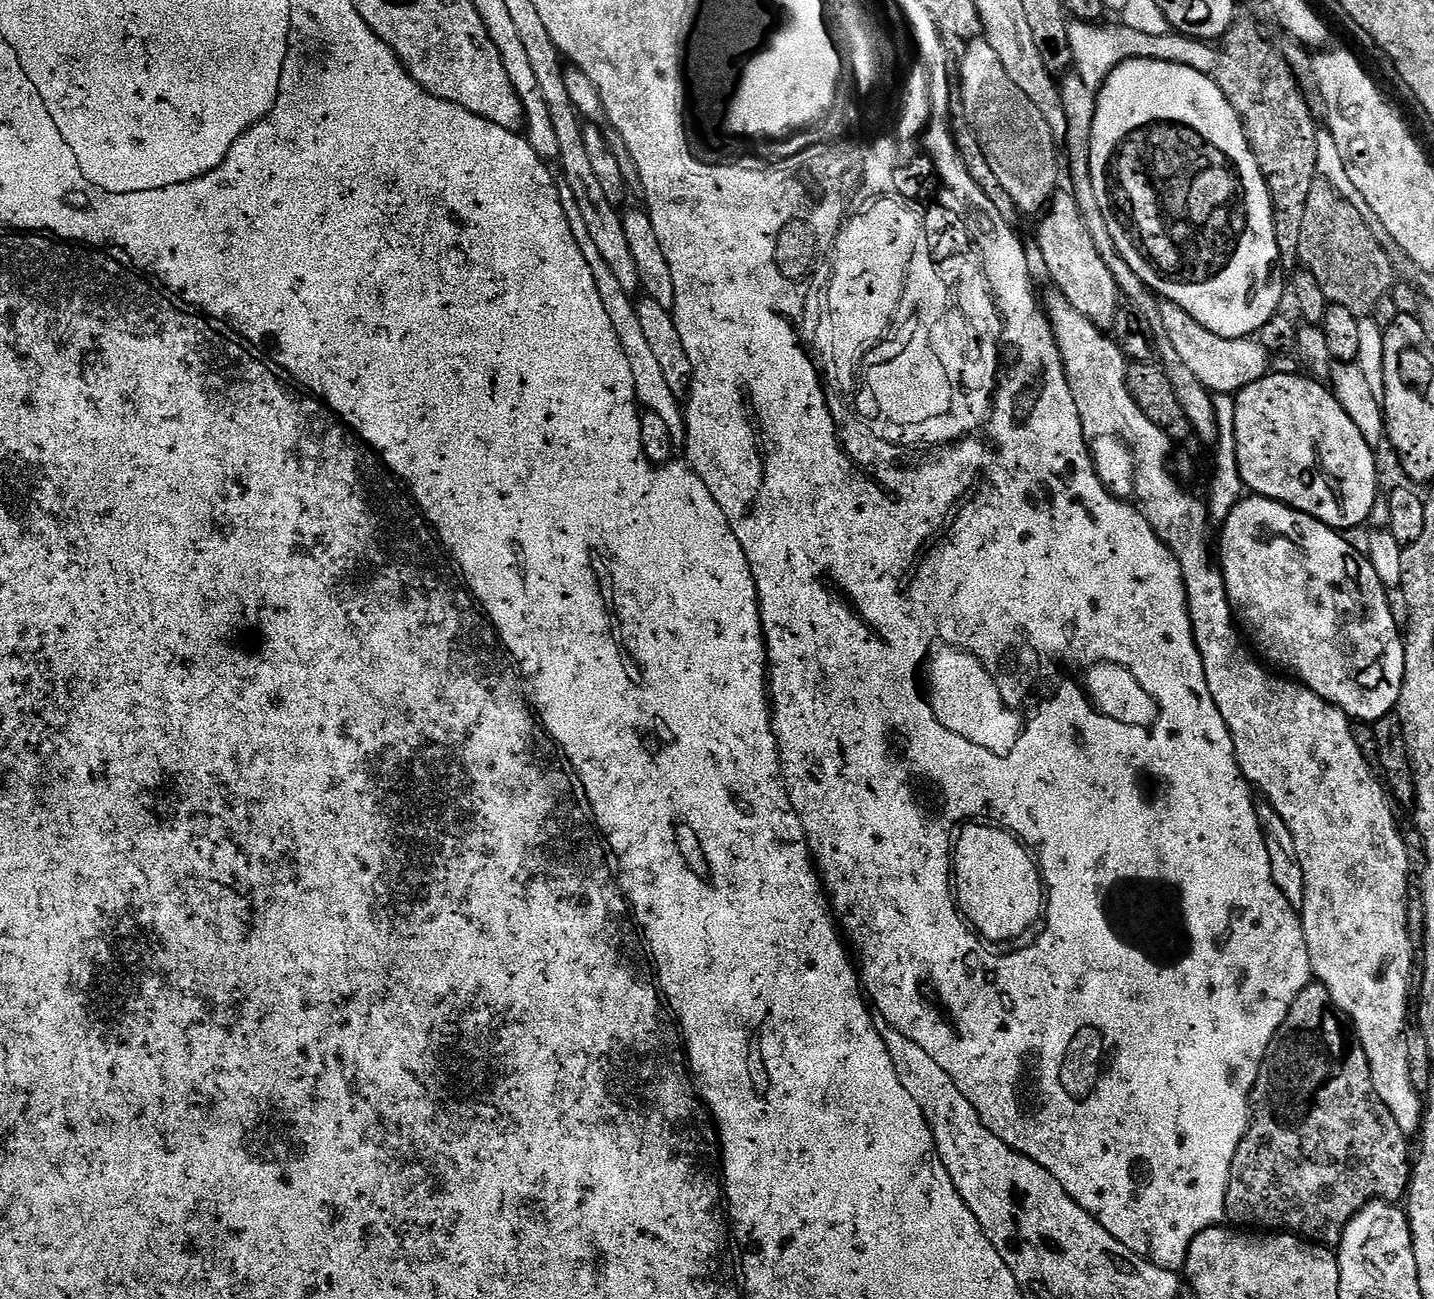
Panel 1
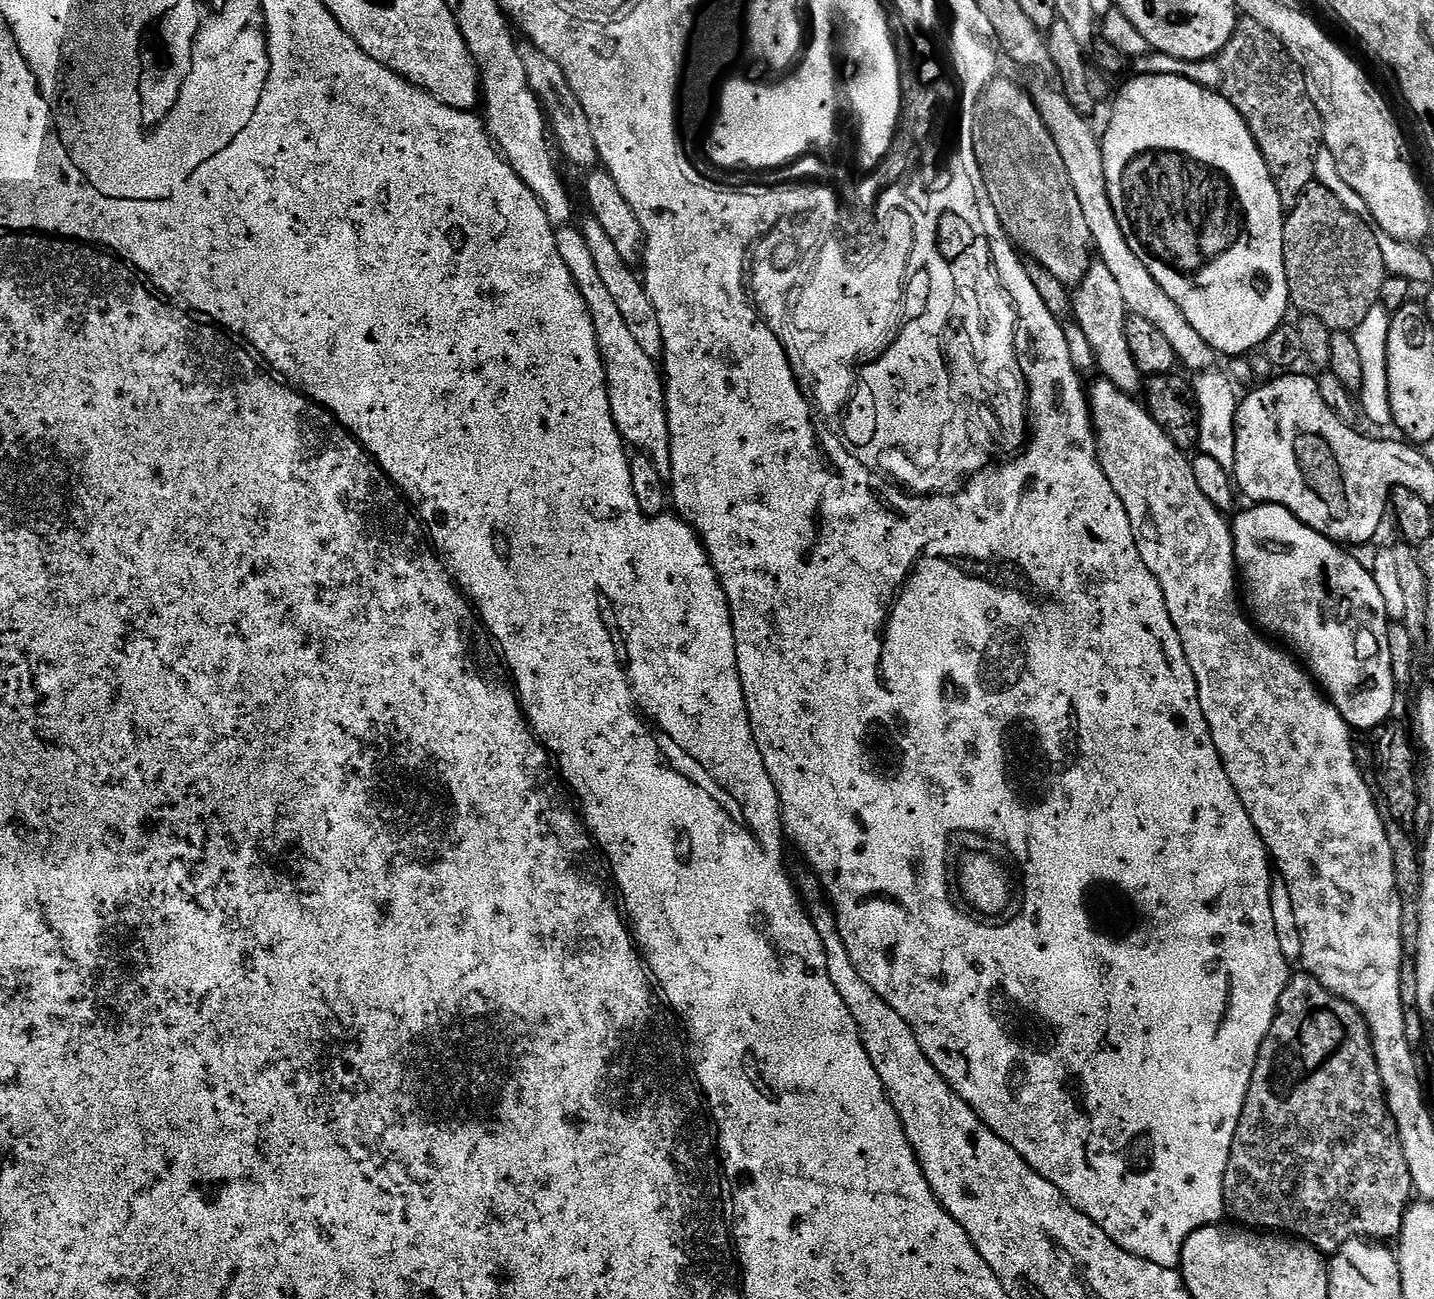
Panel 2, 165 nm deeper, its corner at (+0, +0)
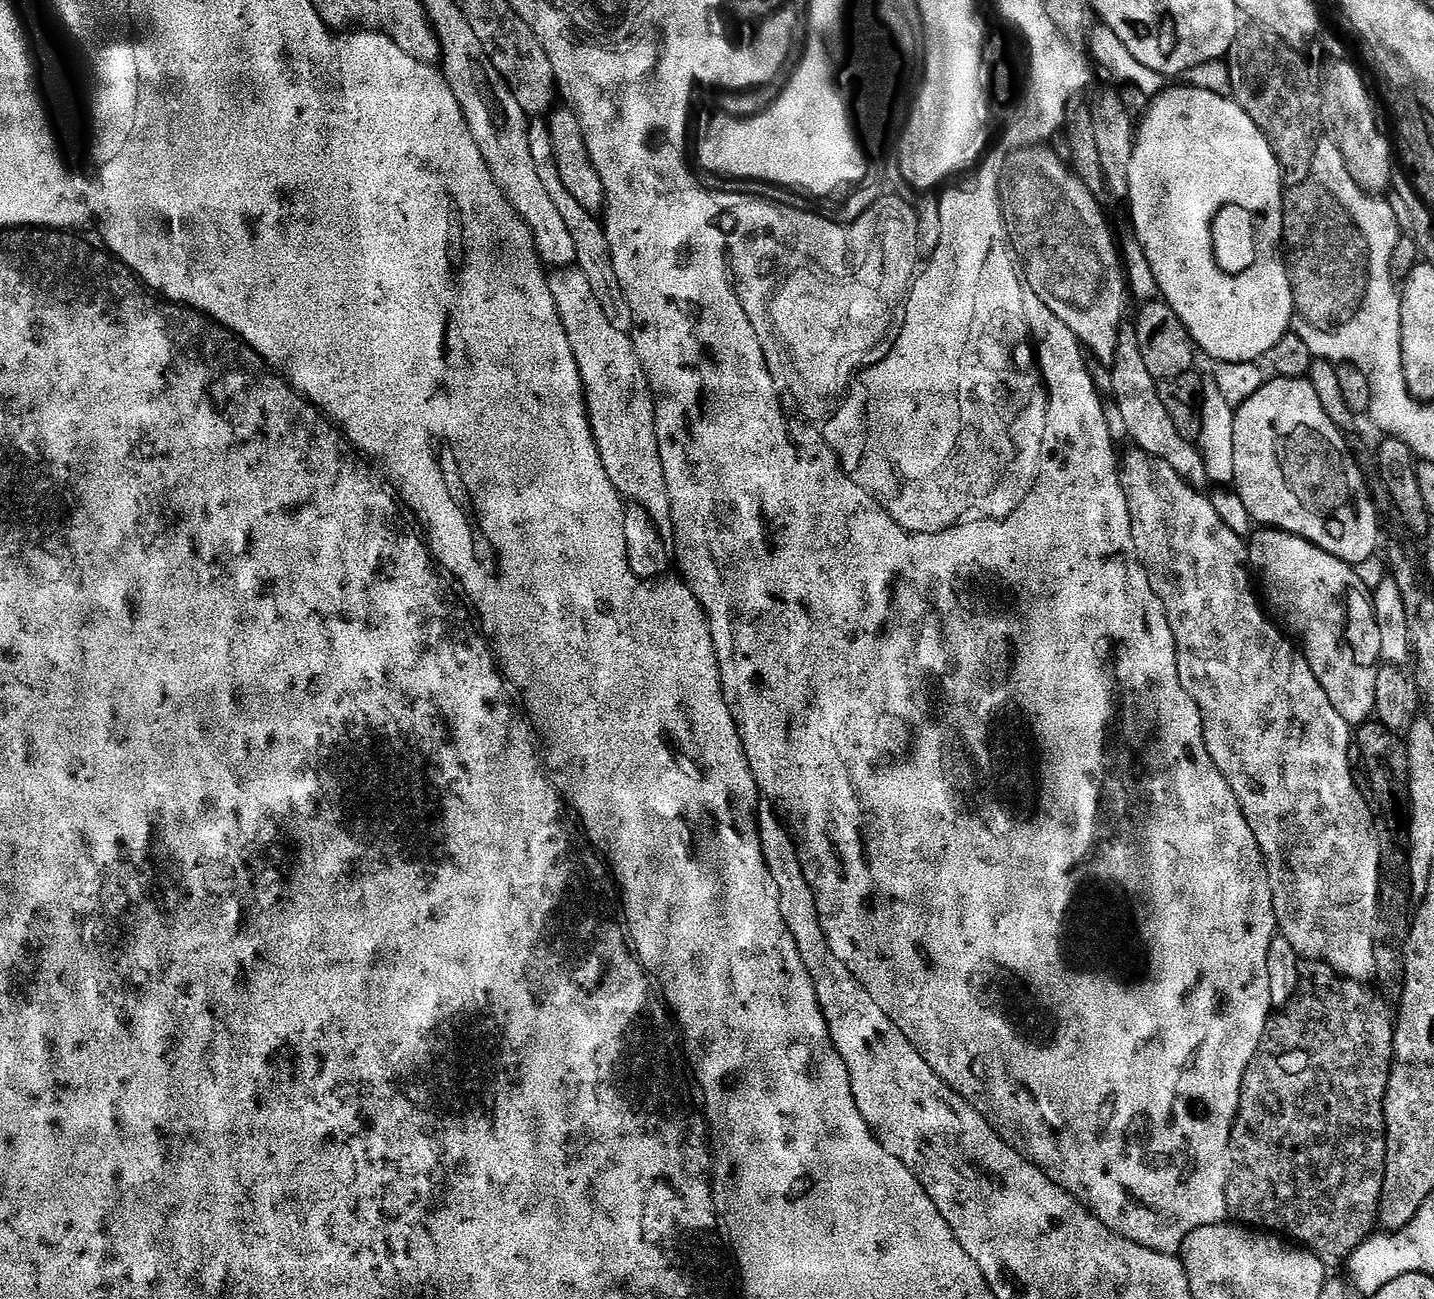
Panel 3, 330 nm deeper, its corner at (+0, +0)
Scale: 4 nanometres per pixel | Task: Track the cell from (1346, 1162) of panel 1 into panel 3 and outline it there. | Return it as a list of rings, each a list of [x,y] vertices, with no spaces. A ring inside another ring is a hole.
[[[1321,960],[1300,961],[1298,990],[1294,998],[1269,1023],[1264,1033],[1264,1041],[1258,1046],[1246,1074],[1242,1078],[1240,1105],[1236,1111],[1236,1120],[1232,1123],[1232,1137],[1228,1143],[1228,1185],[1226,1202],[1228,1216],[1235,1223],[1253,1230],[1263,1230],[1268,1234],[1279,1234],[1297,1245],[1303,1246],[1315,1254],[1324,1263],[1325,1269],[1332,1270],[1343,1265],[1358,1250],[1358,1246],[1369,1239],[1374,1221],[1380,1207],[1380,1191],[1384,1185],[1384,1155],[1386,1154],[1386,1130],[1384,1129],[1384,1099],[1386,1086],[1392,1073],[1392,1051],[1394,1050],[1394,1012],[1376,992],[1368,989],[1367,983],[1347,980],[1329,964]]]

